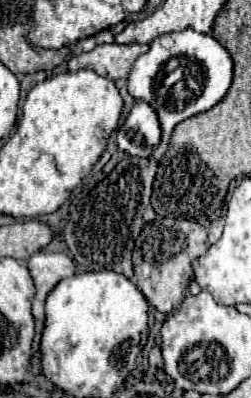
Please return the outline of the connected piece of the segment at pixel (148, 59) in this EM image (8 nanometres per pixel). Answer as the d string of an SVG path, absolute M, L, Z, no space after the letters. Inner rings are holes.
M187 28L183 32L171 32L155 38L151 42L149 52L137 58L127 84L131 96L149 102L157 110L159 122L163 126L163 138L161 144L153 150L166 152L173 128L185 118L205 112L213 108L217 102L221 102L231 86L231 80L233 80L231 54L211 34L199 34L193 28ZM171 58L189 60L189 64L183 68L183 78L179 78L181 68L177 70L177 62L171 62Z

